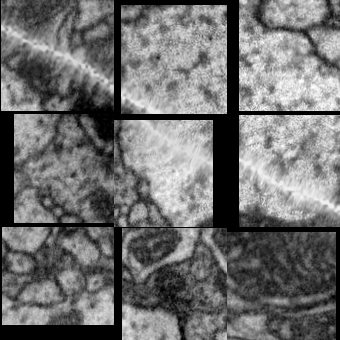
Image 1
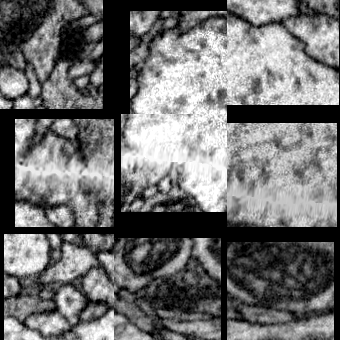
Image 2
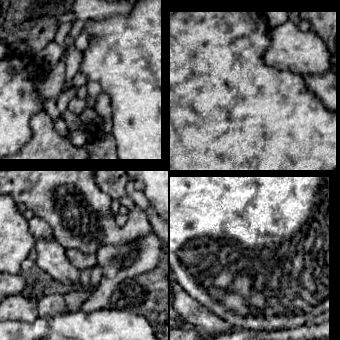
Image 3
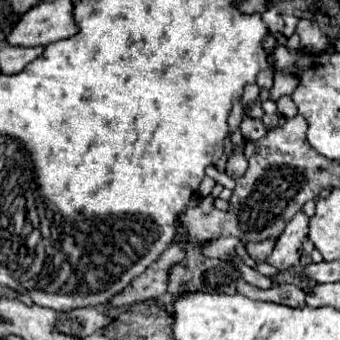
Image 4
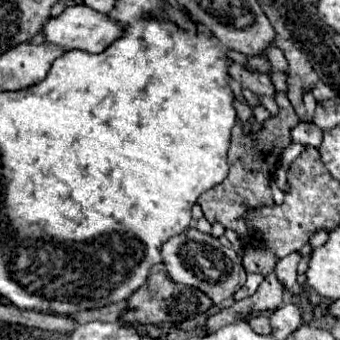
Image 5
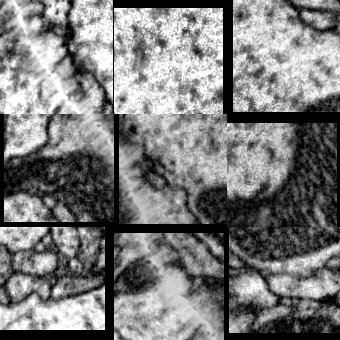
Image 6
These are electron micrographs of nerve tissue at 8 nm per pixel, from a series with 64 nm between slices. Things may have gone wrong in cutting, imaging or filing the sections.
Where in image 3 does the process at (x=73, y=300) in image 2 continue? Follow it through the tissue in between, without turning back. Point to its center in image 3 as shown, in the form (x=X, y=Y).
(x=53, y=305)

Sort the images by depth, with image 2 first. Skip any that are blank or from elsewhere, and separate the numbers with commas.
2, 5, 1, 3, 4, 6

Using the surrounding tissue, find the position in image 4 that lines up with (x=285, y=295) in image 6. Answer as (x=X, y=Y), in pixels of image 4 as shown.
(x=77, y=333)

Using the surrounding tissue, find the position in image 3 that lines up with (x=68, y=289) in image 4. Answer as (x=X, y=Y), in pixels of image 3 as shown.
(x=265, y=314)

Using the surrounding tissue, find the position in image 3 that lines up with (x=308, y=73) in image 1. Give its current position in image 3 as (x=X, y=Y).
(x=300, y=114)

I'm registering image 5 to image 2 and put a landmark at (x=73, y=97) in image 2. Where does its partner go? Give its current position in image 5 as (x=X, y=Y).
(x=265, y=129)

